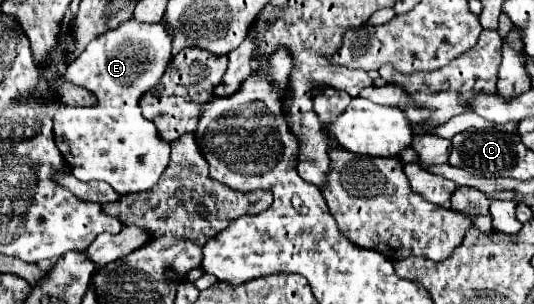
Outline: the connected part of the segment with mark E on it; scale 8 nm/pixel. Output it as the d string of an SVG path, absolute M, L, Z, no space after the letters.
M129 18L119 28L87 44L83 54L65 68L65 82L81 86L97 98L95 106L77 106L57 100L53 118L55 144L77 180L103 180L111 184L119 196L145 192L157 184L169 162L169 144L161 142L157 128L143 118L139 98L159 82L171 58L171 38L165 32L163 20L145 24Z

